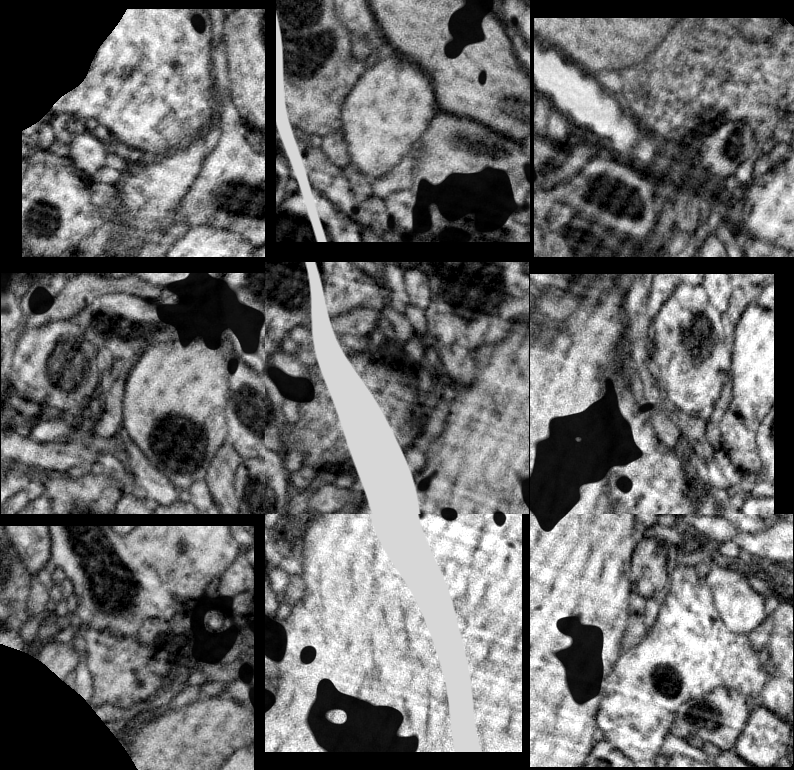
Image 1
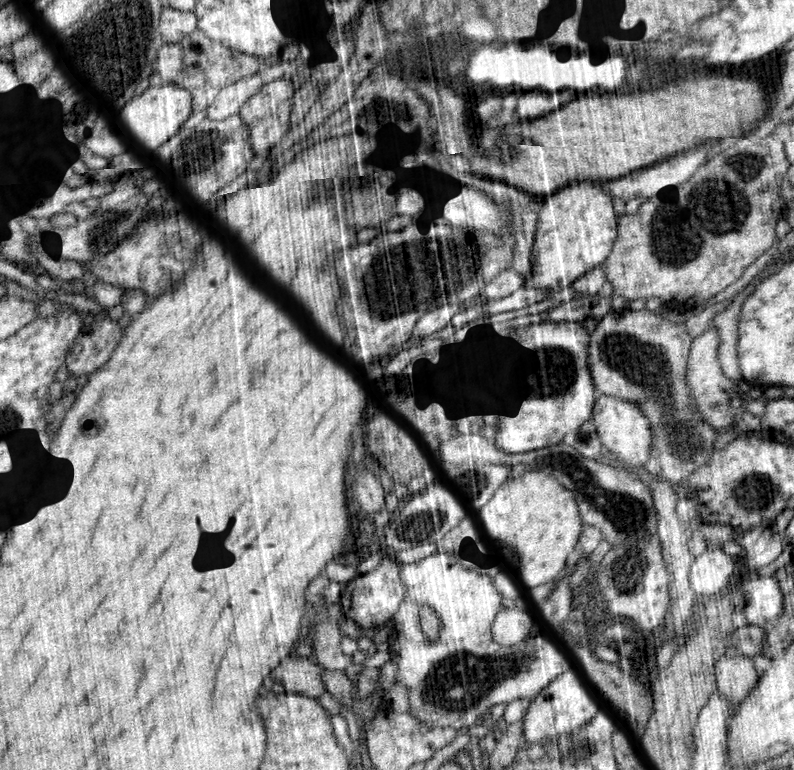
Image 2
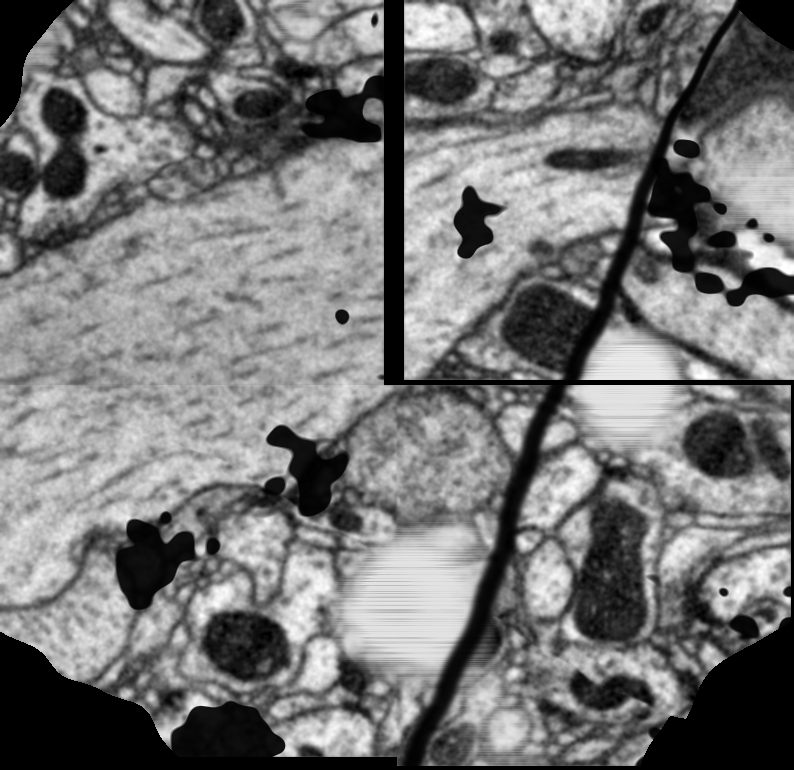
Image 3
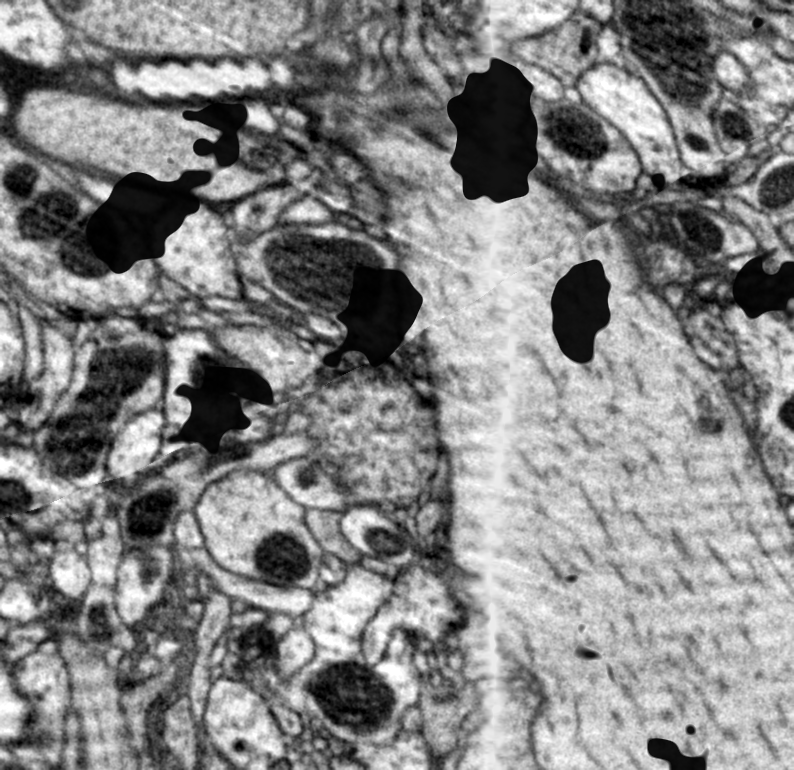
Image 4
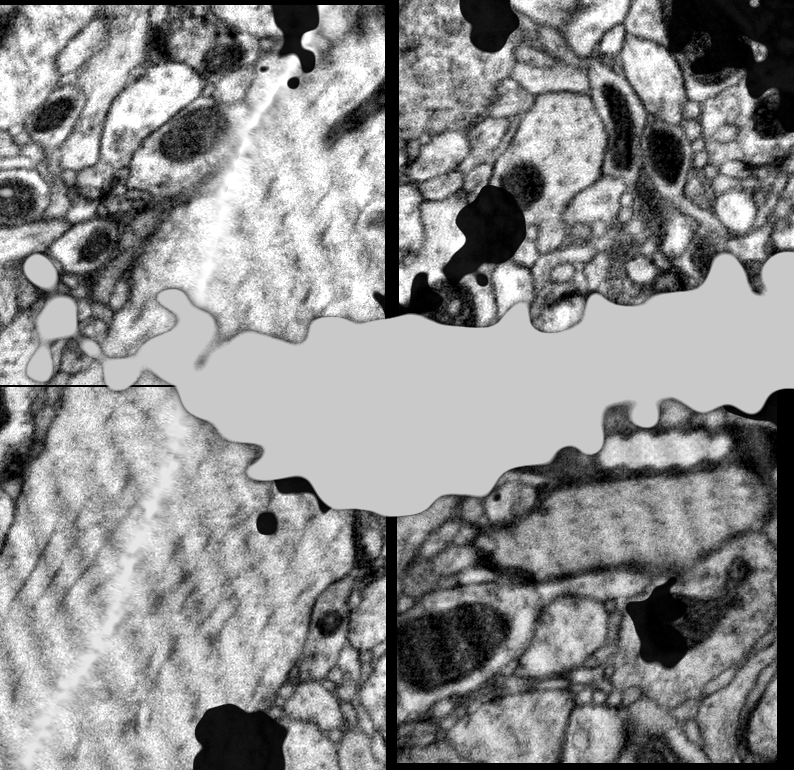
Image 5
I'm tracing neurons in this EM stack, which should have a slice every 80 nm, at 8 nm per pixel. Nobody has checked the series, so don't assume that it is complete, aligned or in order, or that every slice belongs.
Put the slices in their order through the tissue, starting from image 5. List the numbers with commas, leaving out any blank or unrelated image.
5, 3, 4, 2, 1

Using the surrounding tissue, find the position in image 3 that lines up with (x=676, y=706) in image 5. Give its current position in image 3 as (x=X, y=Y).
(x=667, y=513)

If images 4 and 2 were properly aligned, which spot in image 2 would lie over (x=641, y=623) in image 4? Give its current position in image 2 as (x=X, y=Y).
(x=158, y=631)

